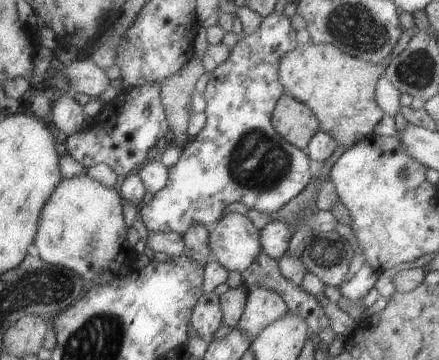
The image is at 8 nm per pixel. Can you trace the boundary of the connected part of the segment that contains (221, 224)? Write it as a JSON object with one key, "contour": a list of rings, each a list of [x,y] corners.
{"contour":[[[229,211],[217,219],[215,228],[208,233],[208,246],[215,254],[217,263],[229,271],[241,271],[251,265],[251,261],[261,253],[259,245],[259,230],[253,226],[248,215]]]}

